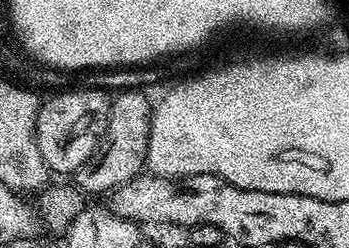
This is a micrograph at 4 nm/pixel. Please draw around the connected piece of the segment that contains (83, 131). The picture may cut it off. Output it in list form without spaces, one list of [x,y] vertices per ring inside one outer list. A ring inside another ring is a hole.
[[[70,89],[67,93],[46,97],[39,107],[35,129],[40,153],[49,172],[73,175],[96,151],[98,141],[106,130],[109,114],[110,97],[98,89]]]

